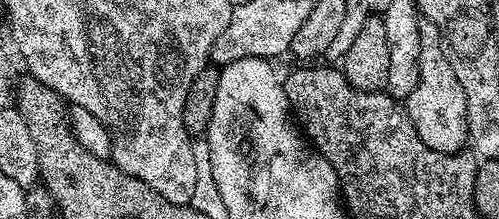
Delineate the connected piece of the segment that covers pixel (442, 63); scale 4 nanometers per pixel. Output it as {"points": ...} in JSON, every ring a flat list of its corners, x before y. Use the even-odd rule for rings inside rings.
{"points":[[427,19,420,23,420,78,412,94,404,97,404,107,412,126,416,126,416,134,420,134,420,142,424,142,424,146,432,146,432,150,441,152,460,152,467,147,468,126,464,86,460,86,446,56,441,30]]}

